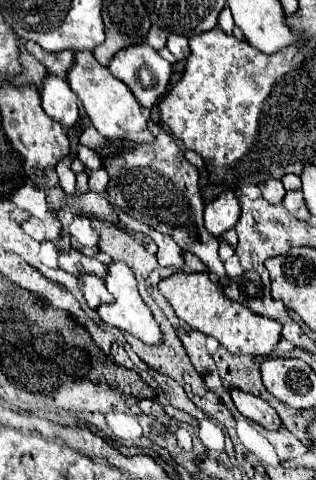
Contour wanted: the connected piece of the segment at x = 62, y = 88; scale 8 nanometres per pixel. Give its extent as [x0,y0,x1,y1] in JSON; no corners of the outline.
[40,73,78,129]

